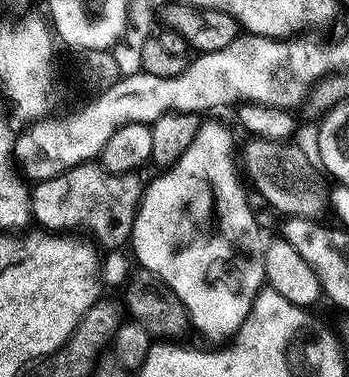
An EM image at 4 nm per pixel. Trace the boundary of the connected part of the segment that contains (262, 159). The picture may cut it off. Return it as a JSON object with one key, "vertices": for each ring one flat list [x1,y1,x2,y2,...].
{"vertices":[[252,138,252,139,249,139,248,141,250,141,250,142,249,142,249,144,246,145,245,148,244,148,244,156,243,156,243,152,242,152,242,166,243,166,243,169,244,169,244,166,245,166,245,168,248,170,248,176,249,176,249,178,252,179,252,184,253,184,253,186,256,187,256,192,257,192,257,194,260,195,261,198,264,199,265,202,268,203,269,206,272,207,274,211,276,211,276,212,281,212,281,214,282,214,281,217,284,217,284,218,291,218,291,217,297,216,298,218,302,218,303,220,320,220,321,217,323,217,323,215,322,215,323,212,324,212,324,211,326,211,326,212,329,211,329,208,330,208,330,205,329,205,329,193,330,193,329,185,327,185,327,186,324,185,325,177,324,177,323,175,321,175,321,173,318,171,317,165,314,163,314,160,313,160,313,164,314,164,314,165,312,165,312,160,311,160,311,158,308,157,307,154,304,153,303,150,300,149,298,145,296,145,296,142,268,141,268,140,261,140,261,139,257,139,257,138]]}

